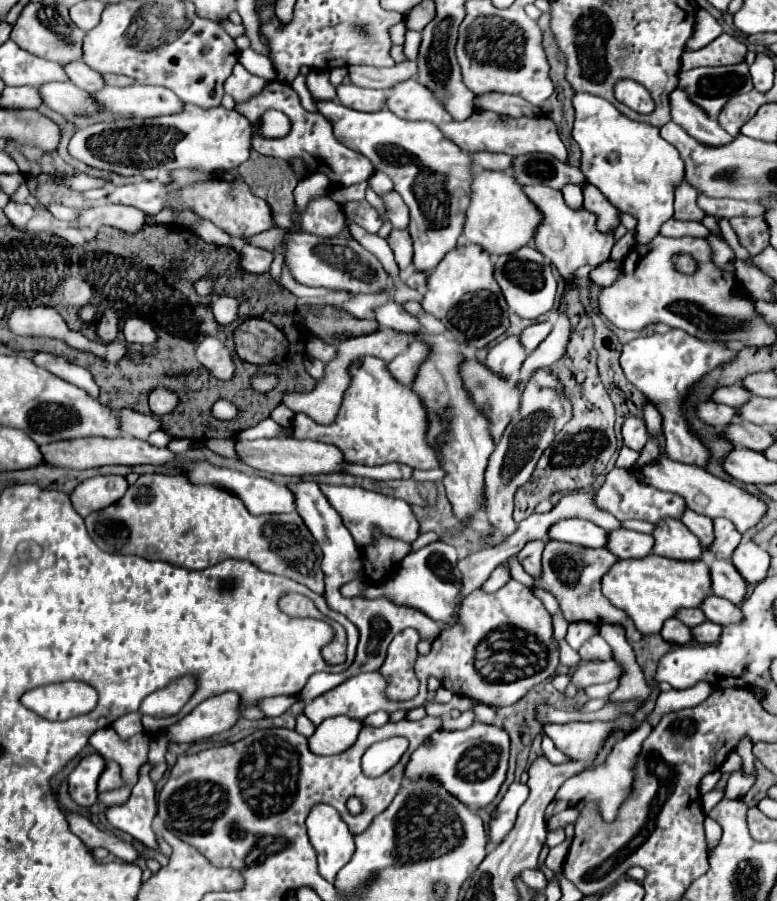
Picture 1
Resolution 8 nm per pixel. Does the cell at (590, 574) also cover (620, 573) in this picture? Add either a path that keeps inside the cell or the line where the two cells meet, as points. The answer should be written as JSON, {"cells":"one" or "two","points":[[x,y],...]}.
{"cells":"two","points":[[620,560],[602,578],[602,592],[613,607],[621,609],[621,611],[626,612],[630,616],[637,631],[644,636]]}

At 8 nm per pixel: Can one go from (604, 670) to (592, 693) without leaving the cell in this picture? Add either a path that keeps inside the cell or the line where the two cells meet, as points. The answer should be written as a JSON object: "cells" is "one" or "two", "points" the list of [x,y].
{"cells":"two","points":[[582,692],[585,690],[585,687],[588,687],[589,685],[603,684],[614,680],[618,680]]}

